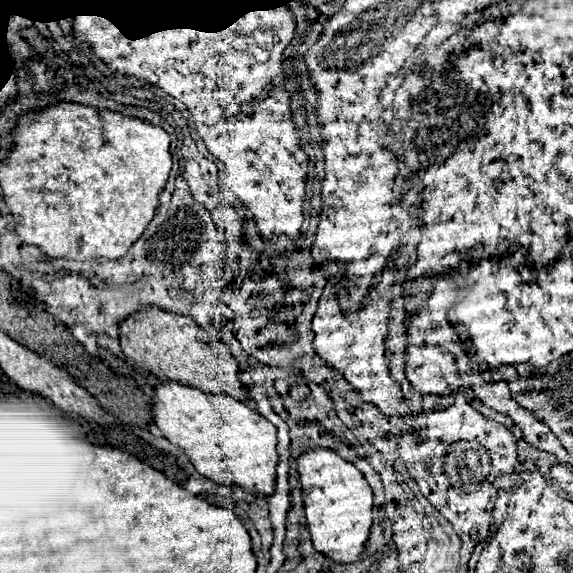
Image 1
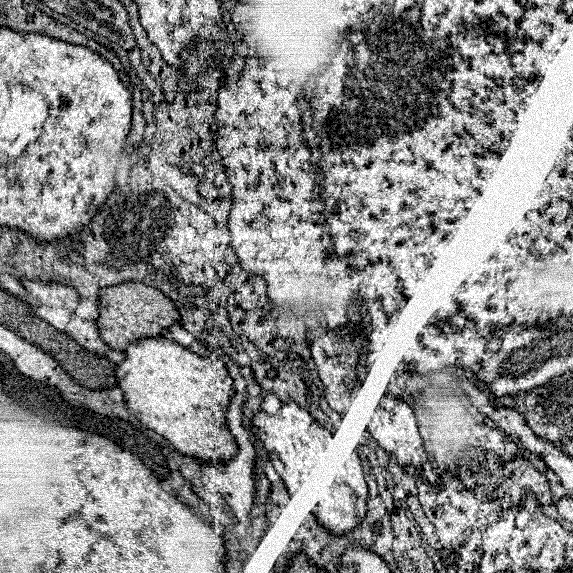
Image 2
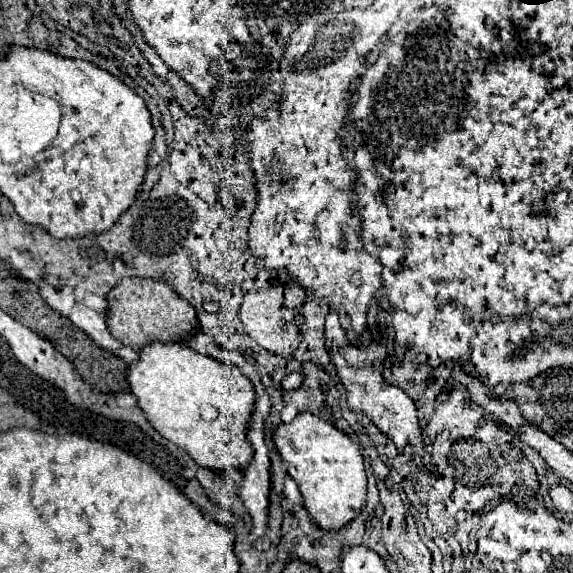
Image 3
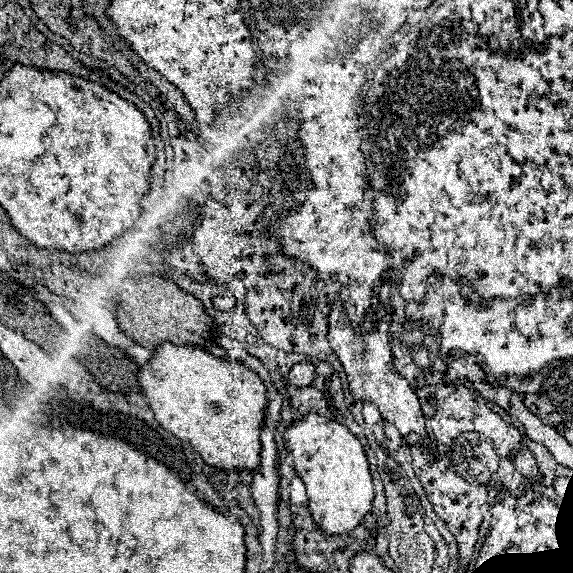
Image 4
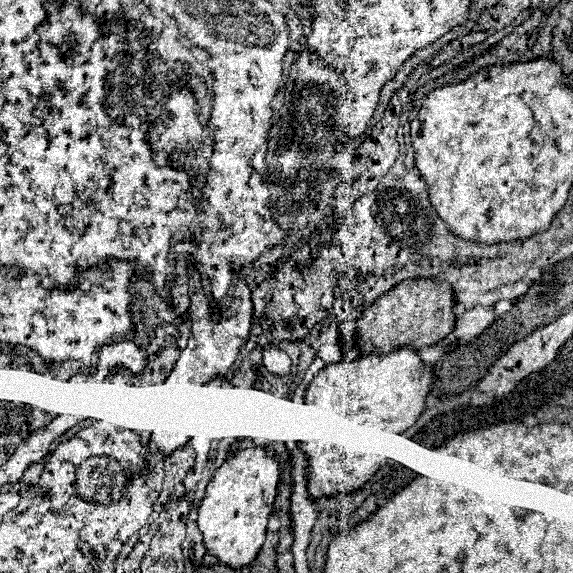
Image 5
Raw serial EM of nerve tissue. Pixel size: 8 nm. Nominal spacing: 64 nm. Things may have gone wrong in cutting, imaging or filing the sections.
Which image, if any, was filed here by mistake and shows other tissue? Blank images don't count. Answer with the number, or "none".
none

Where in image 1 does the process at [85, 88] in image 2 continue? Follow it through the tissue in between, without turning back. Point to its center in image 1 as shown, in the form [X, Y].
[85, 182]

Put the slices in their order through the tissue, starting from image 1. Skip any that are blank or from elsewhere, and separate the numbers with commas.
1, 5, 4, 3, 2

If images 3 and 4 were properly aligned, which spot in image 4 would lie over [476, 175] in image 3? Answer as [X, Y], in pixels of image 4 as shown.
[481, 169]

